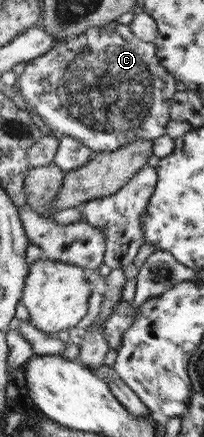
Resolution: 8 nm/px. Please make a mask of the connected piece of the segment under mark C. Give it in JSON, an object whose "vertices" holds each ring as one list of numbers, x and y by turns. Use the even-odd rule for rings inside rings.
{"vertices":[[114,22,88,29,27,62,18,77,21,98,55,136,78,140,94,153,108,153,134,140,155,140,165,135,175,79,157,59,153,43,138,39,124,24]]}

